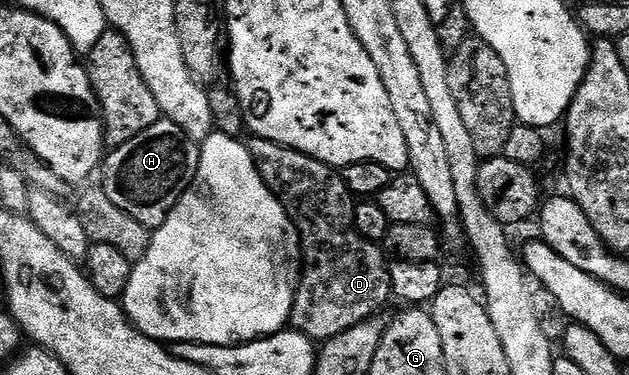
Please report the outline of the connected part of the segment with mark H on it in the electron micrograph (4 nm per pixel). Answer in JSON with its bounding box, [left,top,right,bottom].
[100,119,200,231]

